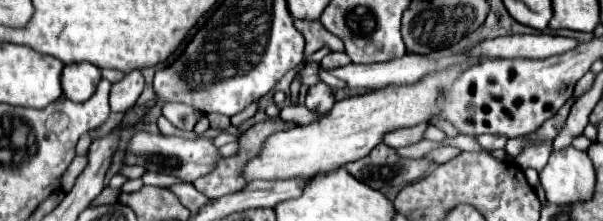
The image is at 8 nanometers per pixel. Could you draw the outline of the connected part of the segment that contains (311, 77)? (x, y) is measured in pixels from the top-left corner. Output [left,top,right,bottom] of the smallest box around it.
[300,63,322,85]

